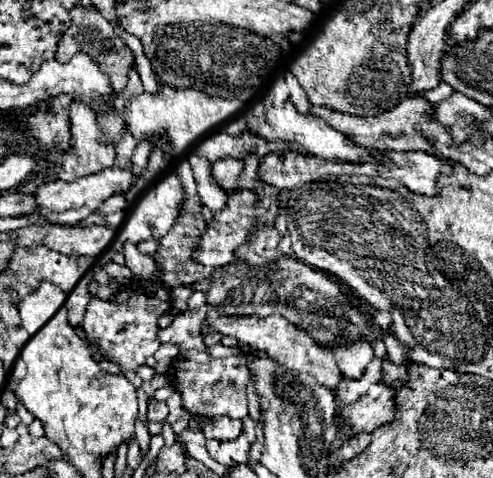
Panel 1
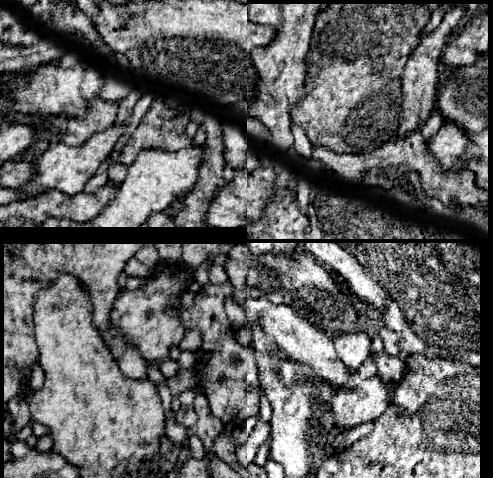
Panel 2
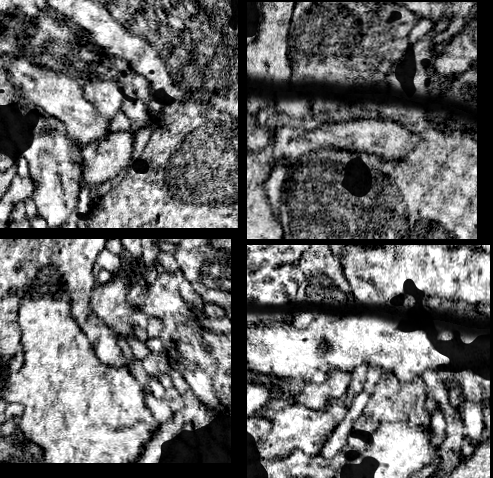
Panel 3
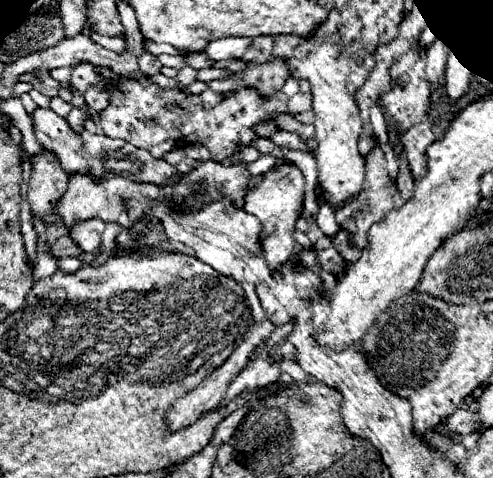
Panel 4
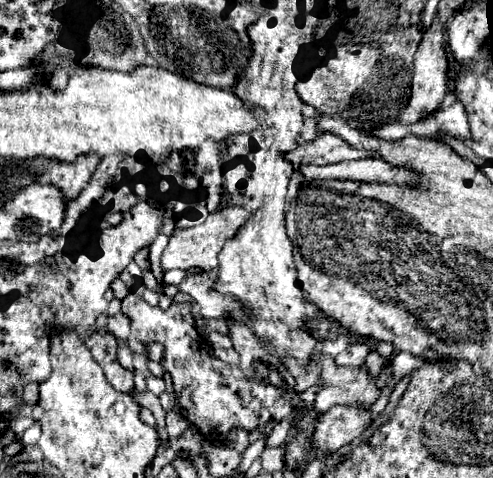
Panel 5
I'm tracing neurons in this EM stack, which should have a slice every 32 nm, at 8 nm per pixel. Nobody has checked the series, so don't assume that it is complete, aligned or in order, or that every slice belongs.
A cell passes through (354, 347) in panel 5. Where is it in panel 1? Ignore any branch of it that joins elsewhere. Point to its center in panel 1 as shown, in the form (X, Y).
(352, 359)

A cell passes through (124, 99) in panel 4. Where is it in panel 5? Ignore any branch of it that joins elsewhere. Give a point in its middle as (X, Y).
(214, 396)

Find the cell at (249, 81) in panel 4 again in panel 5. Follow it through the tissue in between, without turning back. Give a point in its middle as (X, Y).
(118, 325)

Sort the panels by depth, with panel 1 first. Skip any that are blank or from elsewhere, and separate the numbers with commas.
1, 2, 3, 4, 5

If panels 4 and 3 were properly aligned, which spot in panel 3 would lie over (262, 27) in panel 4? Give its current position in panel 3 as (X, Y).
(78, 344)

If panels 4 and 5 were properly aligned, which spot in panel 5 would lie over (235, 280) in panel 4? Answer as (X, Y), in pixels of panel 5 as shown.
(287, 230)

